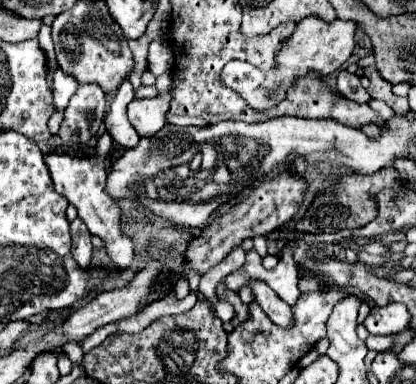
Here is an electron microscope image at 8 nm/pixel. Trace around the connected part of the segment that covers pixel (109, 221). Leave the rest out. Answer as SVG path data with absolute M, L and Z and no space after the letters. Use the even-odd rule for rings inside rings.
M106 131L100 137L98 143L98 163L92 159L76 159L70 155L58 155L58 153L48 153L44 155L44 161L48 165L48 171L52 175L54 181L54 189L64 195L72 205L76 205L78 209L78 217L86 223L88 231L92 231L92 235L102 237L102 241L106 243L106 251L112 257L114 267L118 269L128 269L132 267L132 257L134 257L134 249L132 249L132 241L128 235L124 235L120 231L120 209L116 205L114 199L110 199L110 195L106 195L106 167L104 167L104 157L108 155L110 147L114 145L112 135Z

